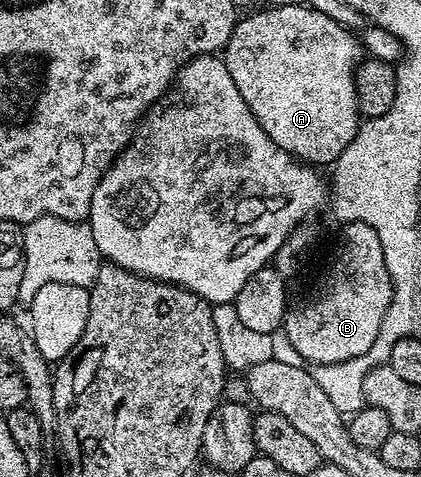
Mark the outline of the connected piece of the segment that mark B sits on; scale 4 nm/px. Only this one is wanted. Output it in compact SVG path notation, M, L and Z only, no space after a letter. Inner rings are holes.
M349 222L348 224L343 224L340 229L339 245L335 248L335 257L332 258L331 265L328 266L327 273L324 274L323 281L319 284L319 289L317 289L308 300L303 300L300 304L292 303L287 309L286 316L283 317L281 331L288 335L290 342L293 342L293 347L297 350L297 353L300 354L301 360L311 366L345 362L346 359L357 358L358 355L364 355L366 352L372 351L378 343L381 322L387 316L389 302L393 296L389 270L385 266L385 254L381 254L381 240L377 238L377 234L374 233L373 226L365 226L365 222Z

